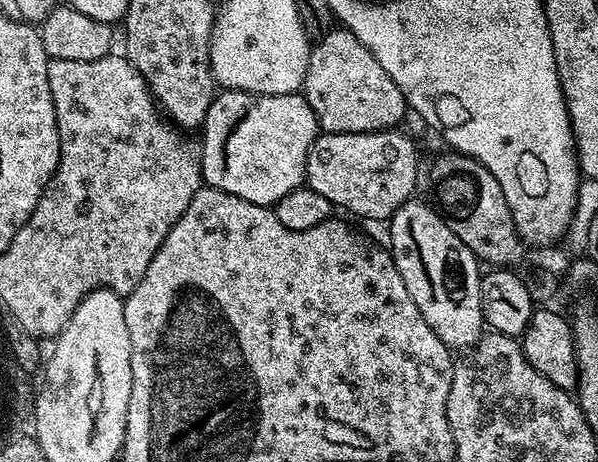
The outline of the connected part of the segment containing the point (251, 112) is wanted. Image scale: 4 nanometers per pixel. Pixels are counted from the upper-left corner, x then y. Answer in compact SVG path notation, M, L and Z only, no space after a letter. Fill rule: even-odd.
M221 90L206 113L203 131L200 174L207 186L263 207L272 207L286 193L305 186L308 154L318 128L314 109L303 94L255 95Z

